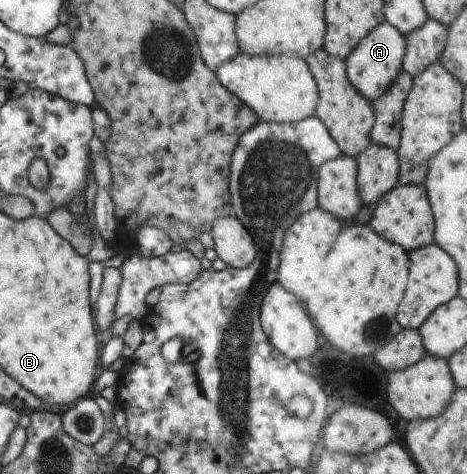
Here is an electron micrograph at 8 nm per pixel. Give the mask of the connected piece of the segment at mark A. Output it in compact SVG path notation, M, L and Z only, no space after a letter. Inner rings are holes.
M388 21L375 26L345 60L347 77L352 86L369 101L383 95L403 70L406 45L402 33Z

